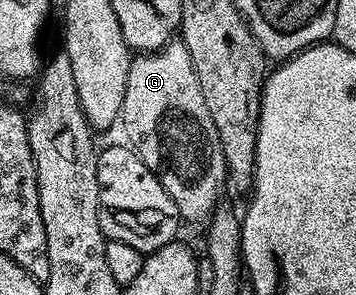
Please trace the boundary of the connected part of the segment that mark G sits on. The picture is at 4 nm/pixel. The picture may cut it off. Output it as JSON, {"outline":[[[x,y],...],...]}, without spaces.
{"outline":[[[171,40],[156,53],[143,53],[130,60],[119,129],[125,132],[124,140],[136,151],[139,159],[143,159],[159,183],[163,183],[167,195],[171,195],[180,211],[182,220],[203,223],[214,214],[222,204],[221,196],[227,190],[227,163],[223,159],[219,131],[215,131],[211,111],[207,111],[207,99],[203,99],[203,90],[199,87],[191,55],[181,40]]]}

